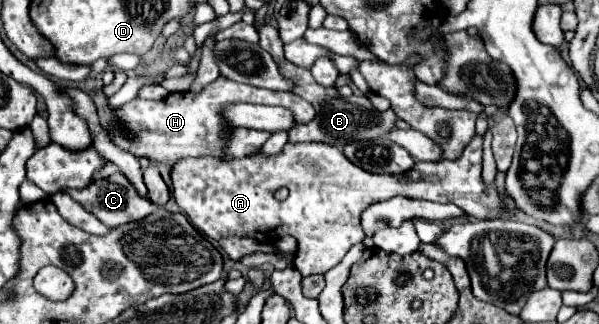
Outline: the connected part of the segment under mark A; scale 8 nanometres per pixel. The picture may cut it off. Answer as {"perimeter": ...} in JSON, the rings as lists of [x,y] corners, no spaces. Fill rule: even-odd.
{"perimeter":[[[479,135],[473,137],[473,141],[465,147],[463,155],[449,163],[447,159],[427,163],[417,161],[415,167],[403,175],[375,175],[367,173],[361,167],[353,165],[343,151],[337,147],[325,145],[325,143],[287,143],[285,149],[277,157],[265,157],[261,153],[249,155],[245,159],[213,159],[213,157],[199,157],[199,159],[181,159],[173,169],[173,197],[177,205],[187,215],[189,223],[205,233],[209,239],[223,239],[223,237],[253,237],[257,241],[269,243],[283,235],[293,235],[299,243],[297,255],[295,255],[295,267],[303,271],[303,275],[313,273],[327,273],[331,267],[335,267],[345,253],[355,245],[361,243],[365,233],[359,223],[359,215],[377,201],[391,199],[395,195],[409,197],[409,199],[427,199],[437,203],[455,203],[461,207],[469,217],[475,219],[497,219],[503,215],[503,211],[511,209],[511,195],[499,193],[495,183],[485,185],[481,177],[481,145],[483,139]],[[279,187],[289,189],[289,197],[285,201],[273,199],[273,193]]]}

